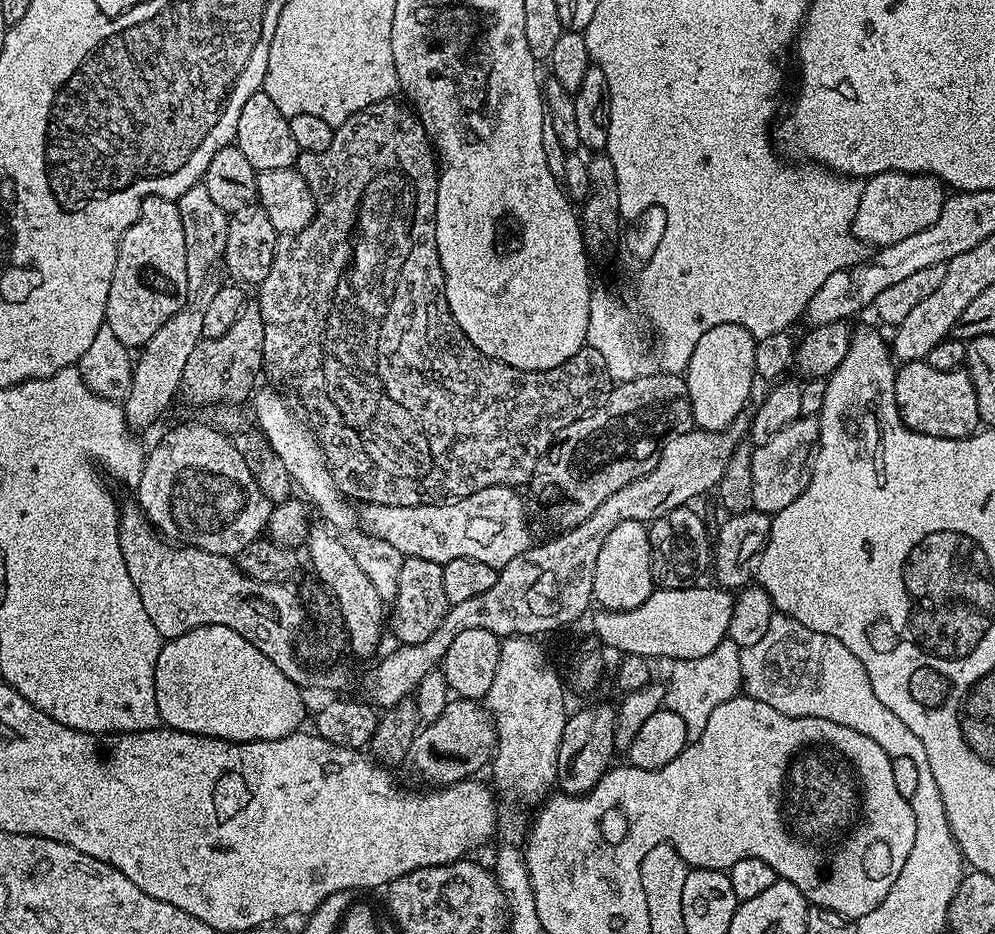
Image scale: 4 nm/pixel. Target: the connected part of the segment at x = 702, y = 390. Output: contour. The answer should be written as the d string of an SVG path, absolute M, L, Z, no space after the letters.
M719 324L694 346L686 379L688 401L692 403L692 418L697 429L706 432L723 432L733 427L736 415L740 412L740 336L742 329L736 324Z

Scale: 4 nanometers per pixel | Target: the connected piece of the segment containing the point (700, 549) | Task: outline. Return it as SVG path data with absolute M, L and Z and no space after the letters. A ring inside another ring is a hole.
M685 506L662 514L662 518L647 525L650 552L652 554L652 574L655 583L662 588L686 588L710 568L710 532L704 520L695 512L695 507Z

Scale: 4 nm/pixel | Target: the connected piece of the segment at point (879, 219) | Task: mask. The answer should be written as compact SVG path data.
M883 172L877 176L867 177L863 181L863 186L858 210L855 218L852 219L852 234L861 244L865 246L876 244L877 249L890 246L894 242L902 242L902 238L910 238L911 235L928 229L942 212L942 206L946 199L946 192L942 183L927 173Z

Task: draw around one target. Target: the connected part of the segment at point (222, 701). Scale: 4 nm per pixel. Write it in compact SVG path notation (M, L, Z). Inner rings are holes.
M198 626L198 630L190 630L178 638L167 641L158 654L158 662L154 670L154 690L161 721L169 728L177 728L195 736L213 736L219 740L233 740L241 744L255 740L286 738L303 725L300 724L304 720L304 696L300 693L303 692L301 685L286 678L286 674L282 674L282 670L278 670L278 666L274 666L274 662L270 662L270 658L266 658L266 654L262 654L262 650L258 650L258 646L246 642L246 638L242 638L242 634L238 634L238 630L230 630L230 626Z

